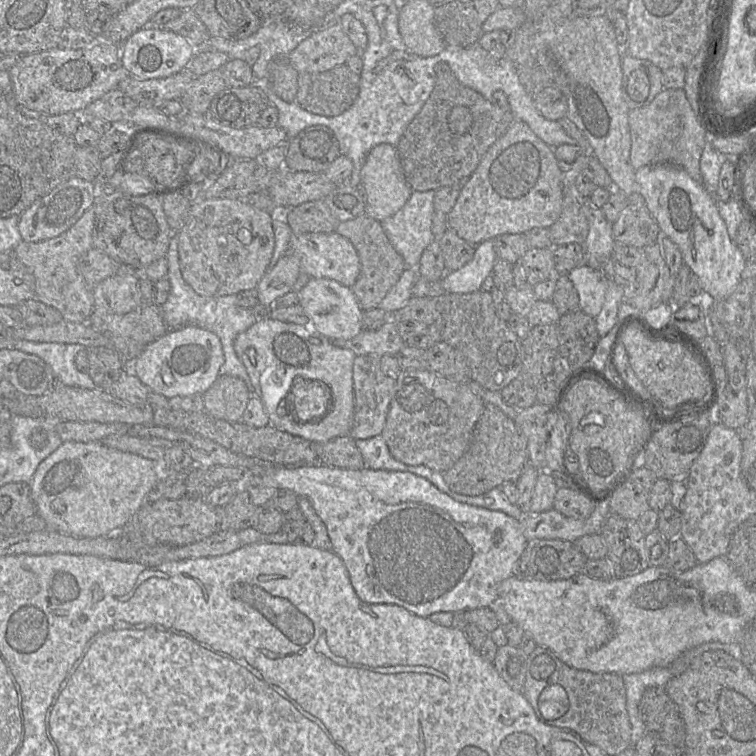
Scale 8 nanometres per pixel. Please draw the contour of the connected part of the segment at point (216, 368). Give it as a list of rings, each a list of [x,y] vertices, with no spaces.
[[[183,326],[170,329],[147,345],[131,367],[132,374],[150,391],[171,399],[202,395],[218,378],[223,363],[223,349],[216,334],[197,326]]]

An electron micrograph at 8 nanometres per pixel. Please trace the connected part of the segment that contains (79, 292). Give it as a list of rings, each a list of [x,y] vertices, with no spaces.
[[[93,205],[68,230],[57,237],[41,242],[21,241],[13,250],[13,255],[33,274],[35,298],[57,309],[63,320],[88,323],[93,312],[93,296],[78,270],[80,257],[93,247],[92,230],[95,220]]]

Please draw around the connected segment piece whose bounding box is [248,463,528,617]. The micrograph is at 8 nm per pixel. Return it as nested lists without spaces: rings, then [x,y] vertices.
[[[257,463],[250,470],[253,475],[248,485],[274,487],[277,490],[287,489],[298,497],[306,497],[311,502],[314,511],[326,526],[329,539],[332,543],[332,551],[341,558],[348,570],[351,584],[357,596],[361,601],[369,604],[397,605],[420,617],[428,617],[436,612],[461,613],[489,607],[498,600],[498,586],[505,579],[513,575],[513,567],[528,543],[519,520],[501,511],[489,510],[458,502],[441,492],[427,479],[407,471],[372,470],[370,468],[348,470],[324,465],[285,467],[266,463]]]

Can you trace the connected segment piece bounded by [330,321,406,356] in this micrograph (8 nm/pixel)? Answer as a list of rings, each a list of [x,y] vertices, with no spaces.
[[[393,321],[385,323],[378,330],[362,330],[352,339],[330,339],[333,345],[351,350],[356,356],[396,356],[405,345]]]

